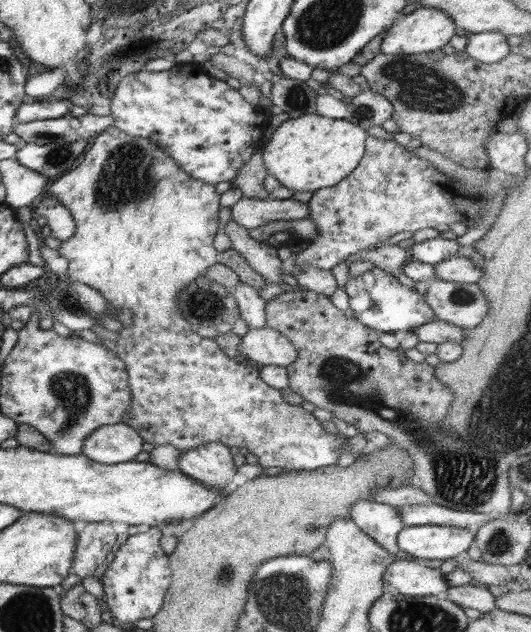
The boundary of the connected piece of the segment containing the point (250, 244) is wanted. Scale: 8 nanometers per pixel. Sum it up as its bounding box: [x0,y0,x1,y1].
[222,220,285,283]

